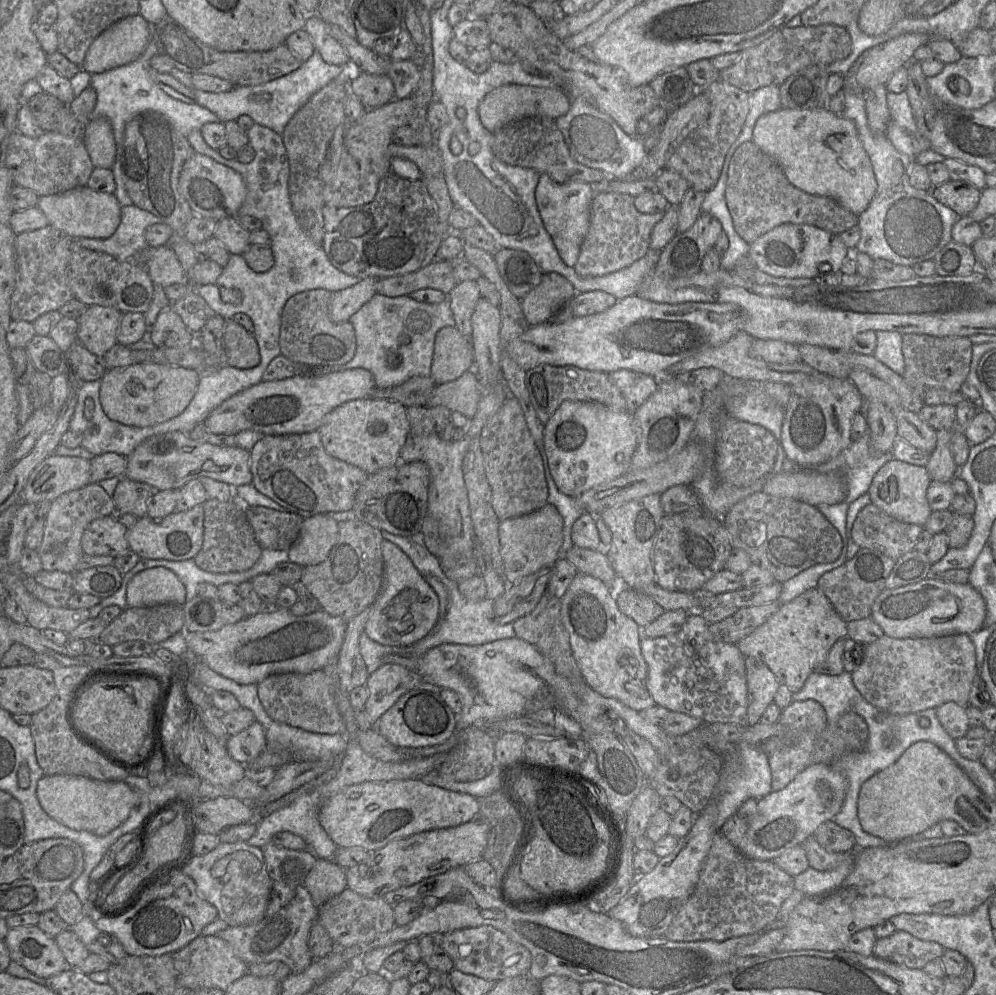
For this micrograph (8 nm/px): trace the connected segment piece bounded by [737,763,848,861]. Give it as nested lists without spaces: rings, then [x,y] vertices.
[[[811,763],[784,789],[758,800],[757,812],[737,849],[746,857],[772,861],[787,849],[801,845],[819,825],[840,811],[846,796],[846,776],[830,764]]]

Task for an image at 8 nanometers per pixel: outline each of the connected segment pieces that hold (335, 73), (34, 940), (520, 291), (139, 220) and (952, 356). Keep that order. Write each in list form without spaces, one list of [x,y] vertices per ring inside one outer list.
[[[318,51],[304,61],[295,71],[278,79],[254,86],[235,86],[228,92],[206,92],[194,89],[192,74],[174,67],[170,74],[185,86],[192,88],[195,102],[213,112],[220,122],[236,121],[241,115],[250,116],[256,124],[268,127],[282,135],[287,123],[295,113],[318,90],[336,80],[344,66],[328,64]]]
[[[31,925],[10,928],[4,942],[12,961],[47,979],[64,970],[73,969],[66,962],[54,938],[37,925]]]
[[[498,248],[493,258],[501,278],[512,294],[520,300],[541,282],[543,272],[528,253]]]
[[[134,205],[121,207],[121,221],[115,233],[107,239],[75,239],[76,245],[103,252],[125,261],[148,249],[145,239],[147,227],[159,223],[159,218]]]
[[[903,334],[902,353],[905,362],[903,378],[918,393],[921,400],[924,388],[959,392],[970,371],[972,349],[973,344],[966,336],[935,337],[925,334]]]

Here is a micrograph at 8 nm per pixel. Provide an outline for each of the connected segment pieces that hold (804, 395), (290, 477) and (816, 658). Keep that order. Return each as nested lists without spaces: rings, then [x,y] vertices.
[[[815,373],[792,386],[789,403],[782,424],[781,445],[786,457],[806,470],[837,456],[852,442],[851,425],[853,417],[866,404],[865,399],[848,379]]]
[[[318,430],[265,435],[249,452],[253,486],[287,511],[304,519],[351,510],[368,475],[362,469],[330,456],[323,447]]]
[[[816,587],[783,603],[776,613],[737,643],[737,646],[745,657],[753,657],[765,663],[779,684],[787,686],[795,694],[825,660],[835,642],[847,637],[847,624]]]

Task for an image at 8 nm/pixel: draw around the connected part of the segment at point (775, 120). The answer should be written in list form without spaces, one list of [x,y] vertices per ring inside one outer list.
[[[827,107],[780,108],[766,113],[756,122],[752,142],[777,162],[795,187],[833,198],[856,215],[867,209],[876,193],[873,165],[856,124]]]

